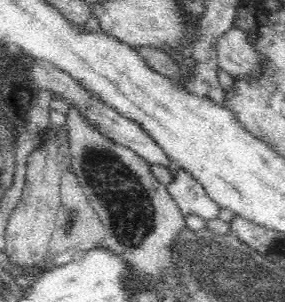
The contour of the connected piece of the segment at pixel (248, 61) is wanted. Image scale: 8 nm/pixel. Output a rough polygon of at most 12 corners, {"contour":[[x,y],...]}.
{"contour":[[243,28],[217,41],[218,68],[233,78],[264,73],[264,59]]}

